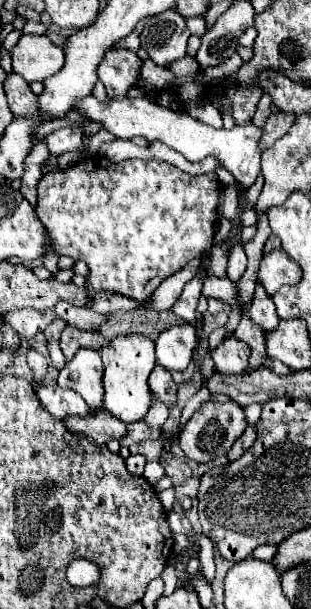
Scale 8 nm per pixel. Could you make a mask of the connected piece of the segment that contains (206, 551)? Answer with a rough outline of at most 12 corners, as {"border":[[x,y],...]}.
{"border":[[205,536],[199,546],[199,574],[207,584],[215,578],[213,542]]}

